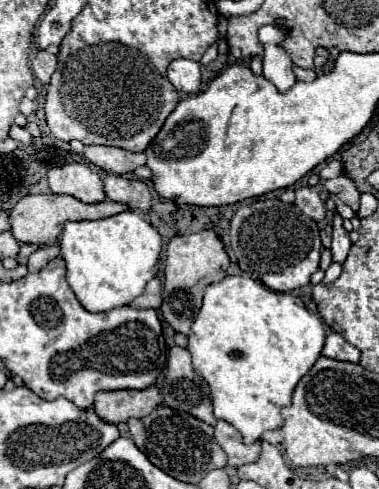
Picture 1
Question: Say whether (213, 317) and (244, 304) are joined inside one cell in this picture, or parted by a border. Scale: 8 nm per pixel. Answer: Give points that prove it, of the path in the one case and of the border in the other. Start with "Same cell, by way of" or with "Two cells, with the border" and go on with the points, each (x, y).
Same cell, by way of (228, 314)

